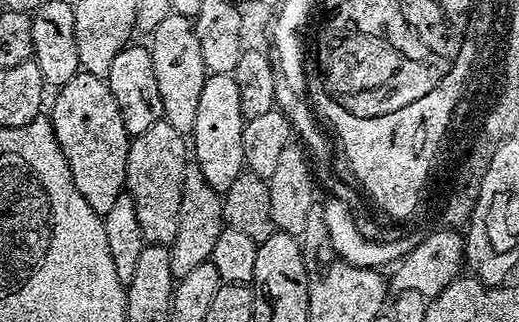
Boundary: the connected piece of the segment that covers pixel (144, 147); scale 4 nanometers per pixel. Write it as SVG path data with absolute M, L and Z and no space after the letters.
M157 120L155 124L148 126L148 130L144 130L144 134L131 139L126 163L125 191L136 206L136 218L140 218L142 236L147 242L169 246L176 238L180 194L184 190L187 167L187 137L180 130L168 126L166 120Z

